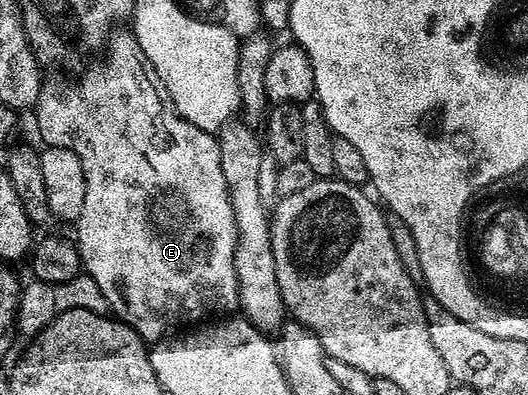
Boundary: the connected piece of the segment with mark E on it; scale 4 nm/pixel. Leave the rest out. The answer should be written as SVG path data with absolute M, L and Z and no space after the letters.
M121 26L110 32L103 49L104 56L105 64L97 64L94 68L86 67L80 73L80 75L82 74L81 80L75 81L74 84L46 83L42 87L41 96L35 105L37 128L41 131L42 138L46 140L44 143L48 147L75 150L79 162L83 162L83 178L87 182L87 194L83 194L83 210L79 210L79 218L75 222L75 228L77 228L75 243L81 252L84 271L93 279L95 286L99 286L99 290L103 290L103 298L107 298L112 315L116 319L129 328L134 328L140 334L142 340L156 342L166 334L172 333L176 329L173 328L176 324L189 326L194 322L204 321L201 320L204 316L213 316L216 312L233 314L238 311L241 299L239 298L239 286L235 274L235 246L237 245L235 214L229 197L229 183L227 178L223 178L223 166L219 162L219 146L214 133L199 130L199 126L187 122L187 126L190 127L185 128L183 126L183 138L175 140L175 144L173 144L175 148L167 150L165 146L161 148L161 144L151 144L149 142L151 132L153 132L153 126L151 126L153 118L157 116L159 110L161 112L172 110L173 104L170 102L169 97L165 95L164 87L159 83L157 77L153 75L149 61L142 54L139 42L133 37L132 31Z

